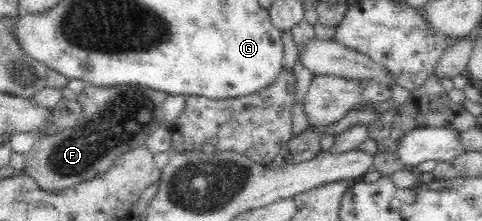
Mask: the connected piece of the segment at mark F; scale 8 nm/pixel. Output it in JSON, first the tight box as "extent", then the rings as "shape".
{"extent":[23,84,169,192],"shape":[[[87,84],[77,97],[83,112],[79,123],[64,128],[59,133],[36,134],[31,150],[23,154],[25,174],[31,177],[42,191],[61,192],[63,189],[72,187],[75,183],[82,183],[106,173],[112,165],[116,165],[116,161],[120,159],[123,153],[144,144],[145,135],[158,127],[163,118],[162,106],[168,96],[169,93],[164,91],[137,84],[131,86]]]}

